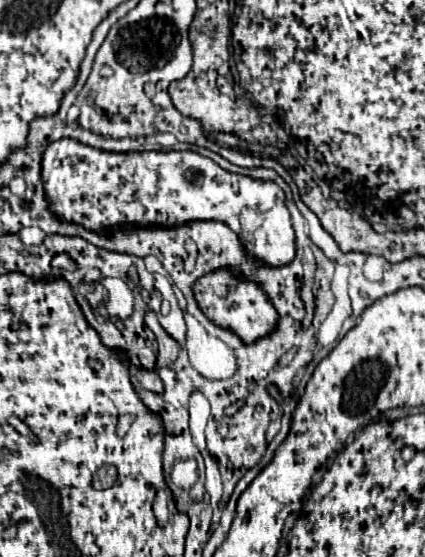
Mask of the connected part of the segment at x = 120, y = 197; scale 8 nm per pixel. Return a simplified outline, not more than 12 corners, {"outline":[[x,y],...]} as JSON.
{"outline":[[192,150],[42,156],[50,210],[100,232],[266,210],[246,251],[296,256],[282,188]]}

